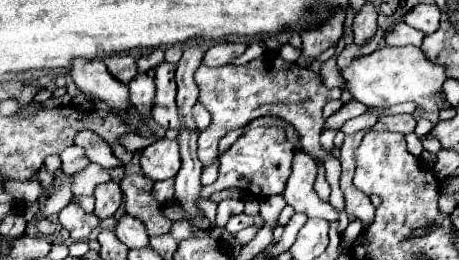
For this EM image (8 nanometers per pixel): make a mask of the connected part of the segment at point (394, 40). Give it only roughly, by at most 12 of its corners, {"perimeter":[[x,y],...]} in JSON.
{"perimeter":[[398,23],[386,45],[420,47],[424,33]]}

